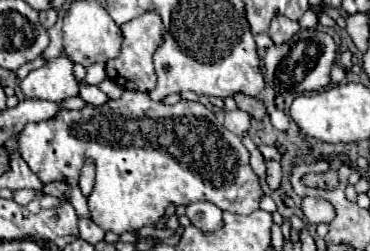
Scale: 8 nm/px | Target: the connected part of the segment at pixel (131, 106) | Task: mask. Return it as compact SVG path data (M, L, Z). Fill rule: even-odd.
M124 91L120 99L116 101L110 99L100 107L86 105L80 111L60 109L54 117L46 121L28 123L18 135L16 143L18 143L20 157L28 163L28 167L38 175L42 183L62 181L64 177L68 185L76 185L84 163L92 159L96 165L96 185L88 197L88 207L94 223L104 231L112 231L116 235L122 235L126 231L136 231L144 225L154 225L164 215L168 205L178 207L178 205L190 205L194 201L210 201L222 211L248 215L258 209L262 197L258 177L250 167L250 153L242 145L240 137L224 129L220 117L216 117L208 107L194 101L180 101L176 105L166 105L166 103L154 103L148 97L148 93ZM138 137L158 137L158 145L156 139L144 141ZM196 169L200 169L200 173L196 173ZM196 183L204 185L204 197L192 197L192 189L196 187Z

